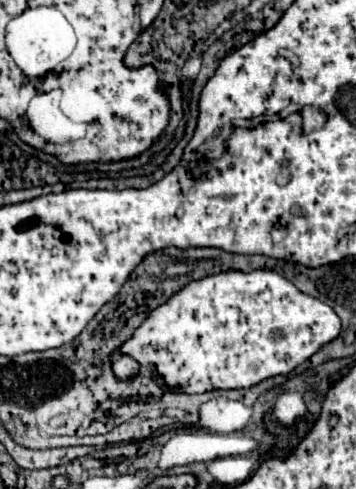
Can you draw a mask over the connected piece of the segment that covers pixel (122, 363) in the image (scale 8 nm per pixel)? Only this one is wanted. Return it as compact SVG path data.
M120 357L114 361L114 373L116 377L134 377L136 373L140 373L140 365L136 365L136 361L132 357Z

